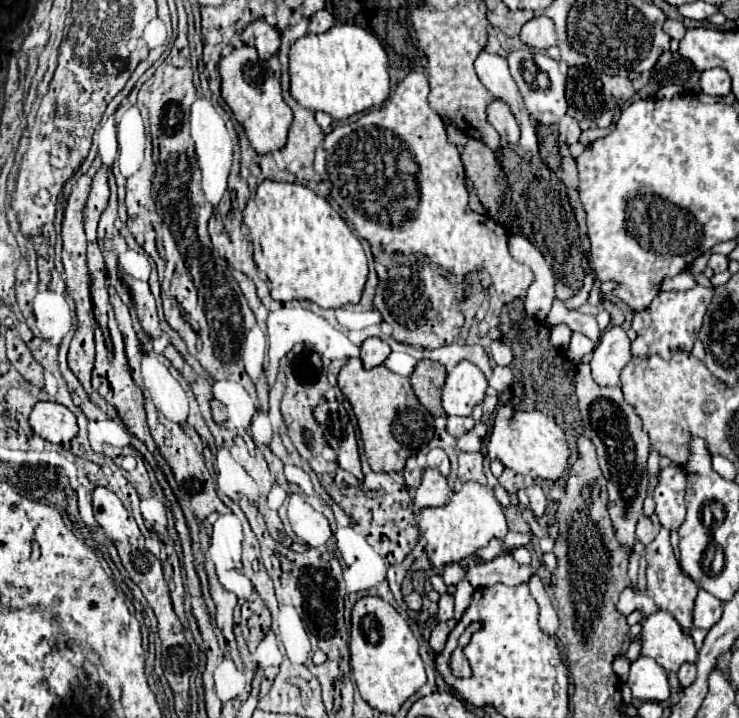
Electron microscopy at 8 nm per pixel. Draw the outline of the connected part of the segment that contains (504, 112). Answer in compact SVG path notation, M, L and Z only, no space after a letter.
M494 101L488 107L488 121L492 123L492 127L500 133L502 141L508 145L516 145L520 139L520 129L516 125L514 115L510 113L508 105L502 101Z

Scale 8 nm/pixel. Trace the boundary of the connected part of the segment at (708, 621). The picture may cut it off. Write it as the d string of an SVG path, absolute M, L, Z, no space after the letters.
M698 591L694 599L694 615L692 615L692 627L710 629L718 619L722 617L722 601L710 595L708 591Z

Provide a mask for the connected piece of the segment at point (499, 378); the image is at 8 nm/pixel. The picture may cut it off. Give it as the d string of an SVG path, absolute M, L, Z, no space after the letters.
M494 367L494 373L492 373L492 377L490 377L488 383L498 393L502 393L502 391L508 391L510 389L512 379L514 379L514 375L512 375L512 369L510 367Z

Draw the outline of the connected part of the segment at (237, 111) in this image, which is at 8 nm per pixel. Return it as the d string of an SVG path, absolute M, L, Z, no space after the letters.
M238 47L220 61L222 97L232 109L236 121L244 127L256 153L266 155L286 145L286 133L292 123L292 109L284 103L280 81L270 71L268 63L262 61L254 47Z

